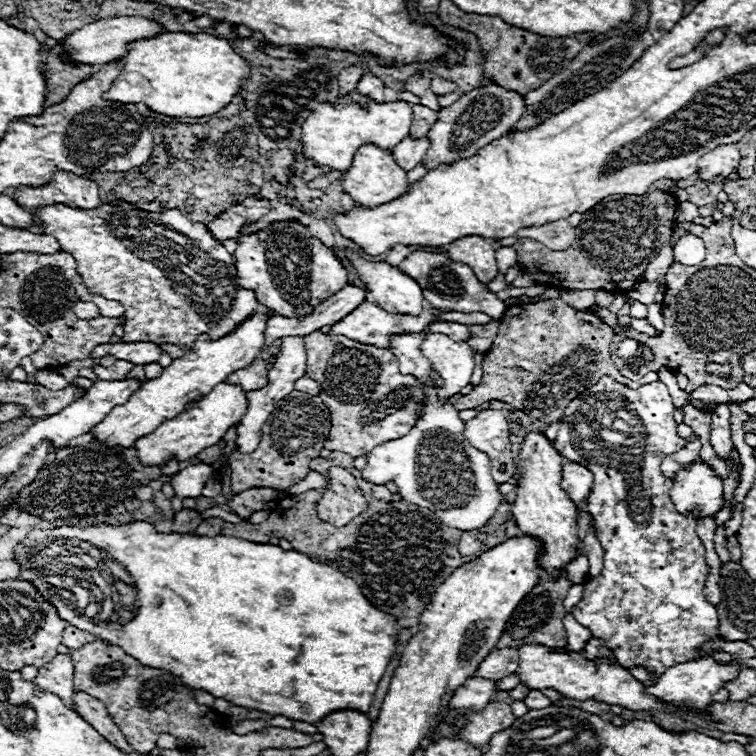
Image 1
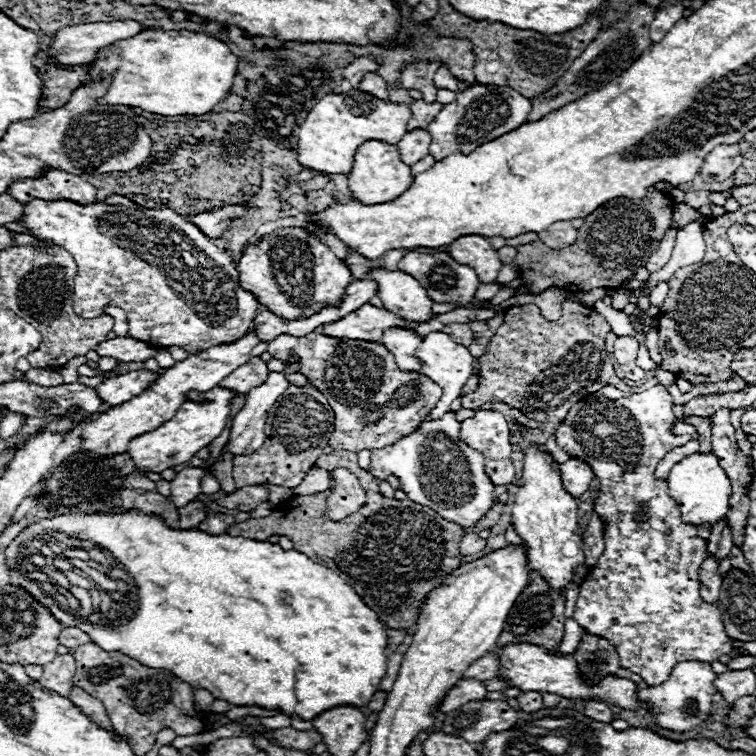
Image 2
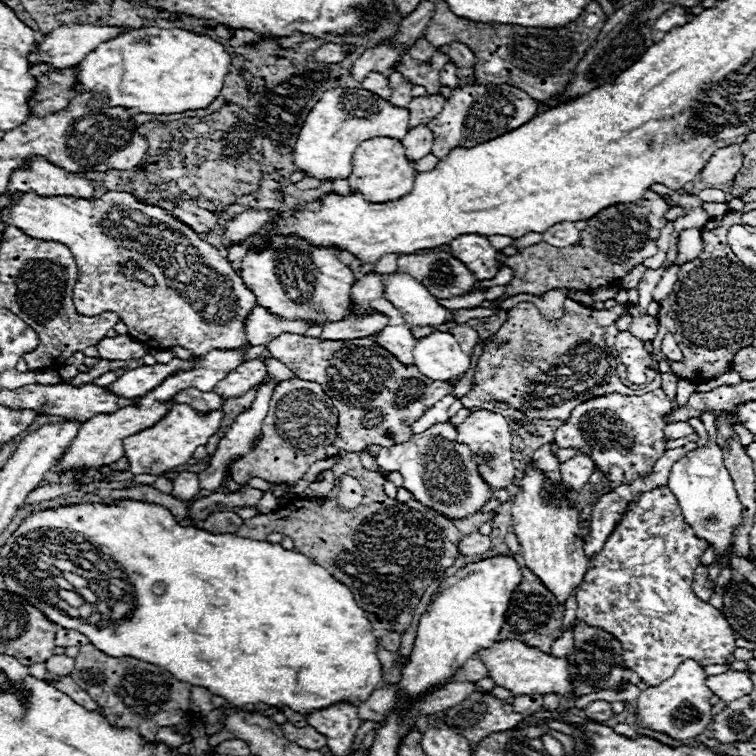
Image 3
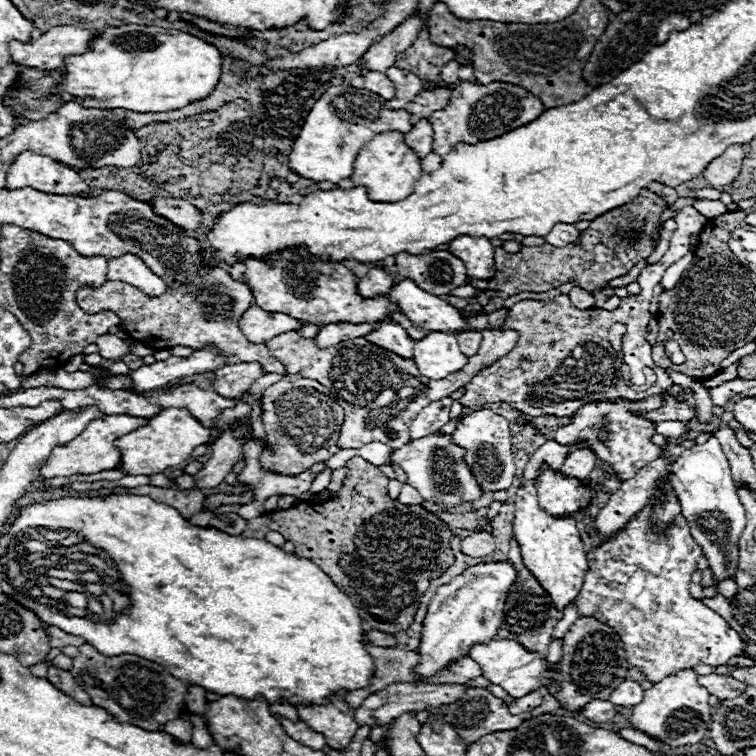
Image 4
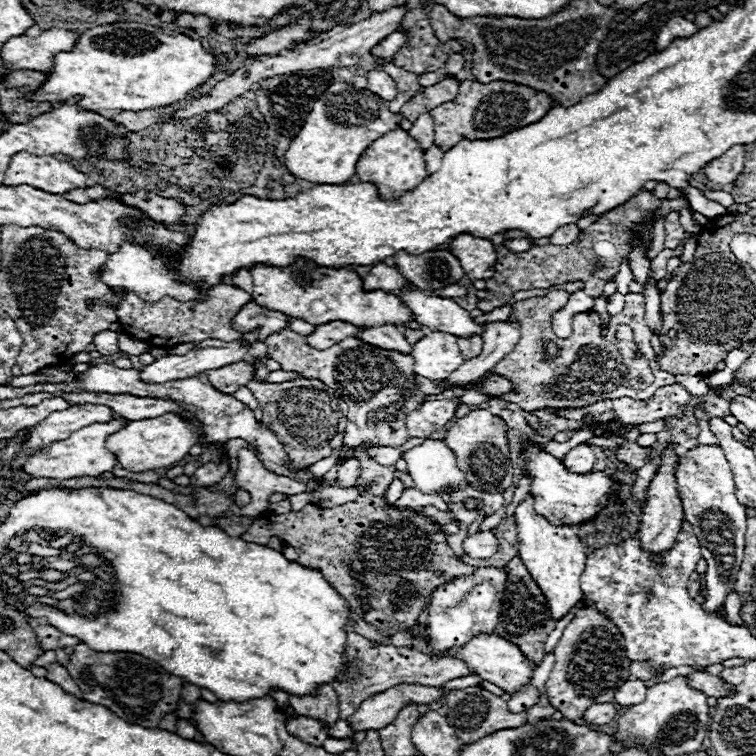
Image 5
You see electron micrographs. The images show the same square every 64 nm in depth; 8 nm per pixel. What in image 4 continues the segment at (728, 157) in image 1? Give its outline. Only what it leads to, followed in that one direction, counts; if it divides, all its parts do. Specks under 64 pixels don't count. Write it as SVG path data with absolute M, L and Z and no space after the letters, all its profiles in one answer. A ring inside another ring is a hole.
M739 144L728 146L728 150L714 158L714 162L710 162L704 170L704 178L708 180L710 186L726 186L732 184L742 168L742 160L744 160L744 150Z

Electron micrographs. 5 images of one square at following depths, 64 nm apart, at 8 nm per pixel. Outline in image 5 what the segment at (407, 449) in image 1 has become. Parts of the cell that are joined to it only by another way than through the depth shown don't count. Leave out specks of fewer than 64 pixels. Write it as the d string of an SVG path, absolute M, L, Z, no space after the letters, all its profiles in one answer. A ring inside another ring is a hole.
M384 324L384 326L372 326L362 330L362 334L358 334L358 338L362 342L368 342L376 348L384 348L384 350L396 350L402 354L410 354L412 346L406 342L406 338L398 332L398 328L394 324ZM426 440L424 444L406 450L404 458L408 462L408 474L424 494L440 494L442 486L458 488L460 484L468 484L464 474L456 468L452 450L442 440Z

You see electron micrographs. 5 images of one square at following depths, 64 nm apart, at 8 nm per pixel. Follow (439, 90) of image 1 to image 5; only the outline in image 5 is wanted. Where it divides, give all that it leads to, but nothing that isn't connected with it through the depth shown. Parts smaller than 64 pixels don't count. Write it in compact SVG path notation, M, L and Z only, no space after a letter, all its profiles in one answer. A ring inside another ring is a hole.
M458 52L458 54L452 54L452 58L446 62L444 72L448 72L448 74L456 76L456 72L458 72L458 70L462 70L462 68L464 68L464 56Z

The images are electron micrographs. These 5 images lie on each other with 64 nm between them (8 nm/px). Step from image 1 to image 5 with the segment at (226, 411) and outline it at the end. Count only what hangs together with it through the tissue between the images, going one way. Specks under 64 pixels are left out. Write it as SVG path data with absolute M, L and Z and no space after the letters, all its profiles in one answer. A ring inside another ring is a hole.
M164 414L164 416L156 416L156 418L128 422L122 430L118 430L106 438L106 448L118 458L122 468L126 468L130 472L146 472L146 470L172 466L174 462L182 460L188 454L190 446L194 446L194 444L198 444L196 428L190 426L184 418L180 418L176 414Z

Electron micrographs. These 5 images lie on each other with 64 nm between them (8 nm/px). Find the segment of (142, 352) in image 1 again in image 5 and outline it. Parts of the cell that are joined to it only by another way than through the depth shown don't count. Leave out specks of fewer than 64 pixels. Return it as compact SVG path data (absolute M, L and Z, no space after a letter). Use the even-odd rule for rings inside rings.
M106 330L106 332L102 332L102 334L96 334L92 344L94 344L96 350L98 350L100 354L104 354L104 356L110 356L110 354L116 354L116 352L118 352L116 332L112 332L112 330Z

